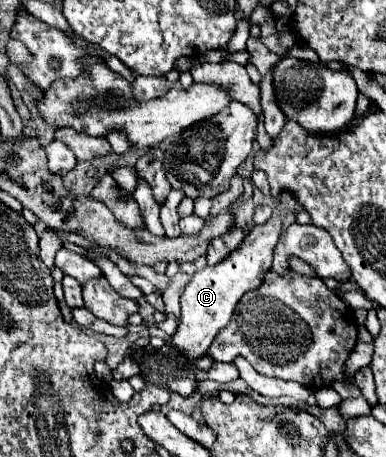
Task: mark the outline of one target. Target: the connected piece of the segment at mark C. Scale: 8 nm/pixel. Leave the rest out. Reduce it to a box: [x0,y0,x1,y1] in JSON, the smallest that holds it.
[170,191,302,363]

